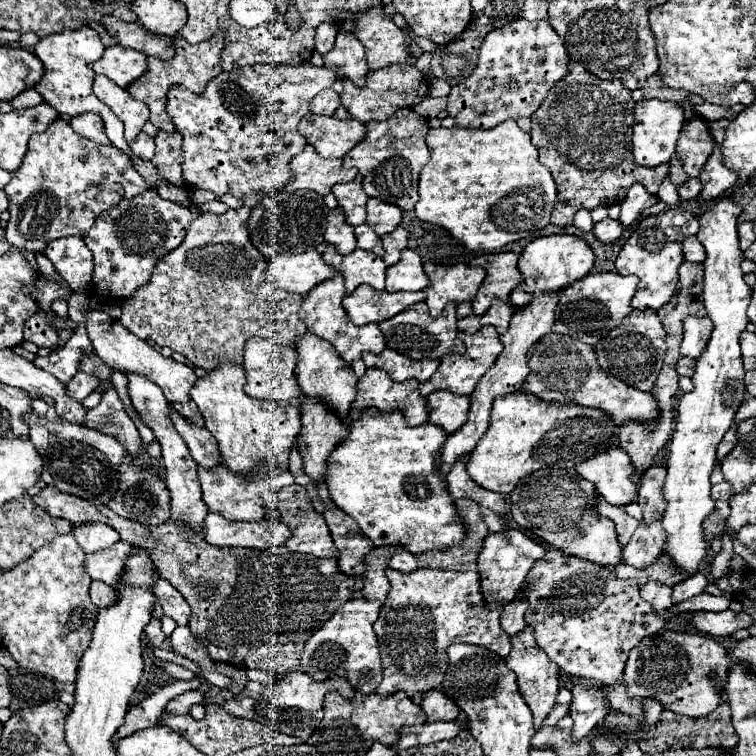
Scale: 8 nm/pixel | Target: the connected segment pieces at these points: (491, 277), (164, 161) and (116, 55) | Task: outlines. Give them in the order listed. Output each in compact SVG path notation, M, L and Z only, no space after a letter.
M493 252L493 254L481 254L471 264L485 268L487 276L473 298L473 314L483 316L487 308L491 306L493 298L509 300L509 294L513 288L517 288L523 282L521 272L517 270L519 256L513 252Z
M159 130L157 138L155 138L155 156L153 156L153 164L157 166L159 174L175 184L175 186L181 186L181 188L187 188L187 182L183 180L183 170L181 170L181 162L183 162L183 156L181 156L181 142L183 138L179 136L179 132L173 132L173 134L167 134L163 130Z
M119 44L107 48L99 60L91 64L97 74L111 78L117 86L127 88L133 80L147 72L147 56Z

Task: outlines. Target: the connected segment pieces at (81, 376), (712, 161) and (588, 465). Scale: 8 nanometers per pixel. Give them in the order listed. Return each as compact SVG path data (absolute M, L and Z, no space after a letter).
M77 372L75 378L65 388L67 388L67 394L71 394L71 398L83 400L83 398L87 398L93 392L93 388L97 384L99 384L99 380L95 376L85 374L85 372Z
M715 148L713 150L713 156L707 160L707 164L705 164L703 174L699 176L699 180L703 184L703 190L697 196L697 202L699 204L705 204L705 202L721 196L729 188L735 186L737 174L733 170L727 170L725 168L723 158L721 158L721 148Z
M607 448L607 452L599 452L599 456L591 456L591 460L585 460L583 464L577 464L575 468L583 478L587 478L589 482L595 484L597 492L609 504L625 506L625 504L631 504L637 500L637 484L631 480L633 466L631 466L627 452L623 452L621 448Z

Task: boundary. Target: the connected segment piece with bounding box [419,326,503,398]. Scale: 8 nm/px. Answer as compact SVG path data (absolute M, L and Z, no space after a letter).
M491 326L481 328L475 336L459 332L459 338L461 338L463 344L465 344L465 354L463 354L463 356L459 356L459 354L447 354L447 356L441 358L441 364L439 364L437 372L435 372L427 382L423 382L423 384L419 386L419 394L421 394L423 398L427 398L429 392L435 392L435 390L447 390L447 392L453 392L453 394L469 396L469 394L475 390L479 378L491 368L491 364L493 364L493 362L497 360L497 356L503 352L503 344L501 344L501 340L499 340L499 334L497 334L495 328L491 328Z

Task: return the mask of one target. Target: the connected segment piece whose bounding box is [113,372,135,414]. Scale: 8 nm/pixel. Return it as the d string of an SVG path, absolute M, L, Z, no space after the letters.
M113 372L113 386L115 386L121 402L125 404L125 412L131 414L135 408L133 408L133 404L129 400L129 394L127 394L127 378L123 376L123 372Z

